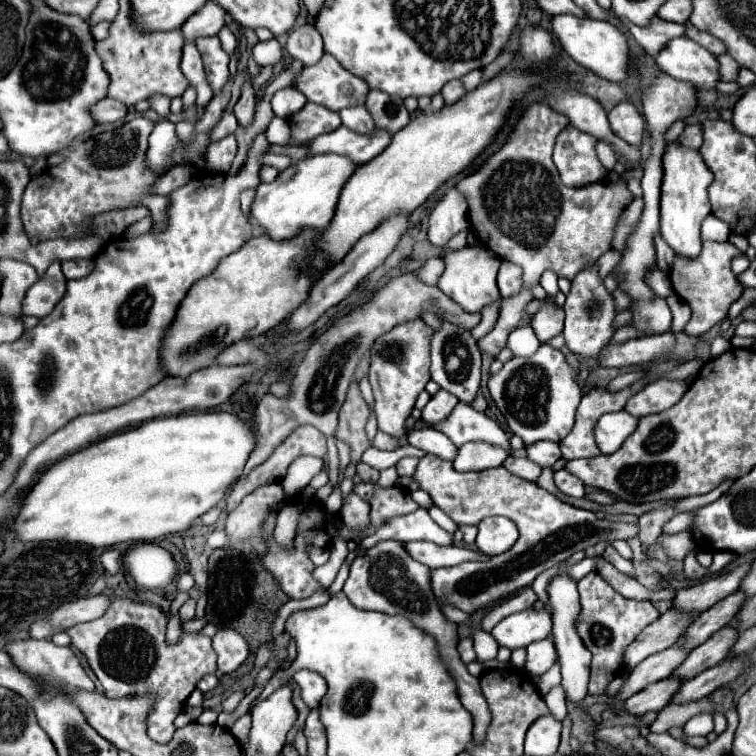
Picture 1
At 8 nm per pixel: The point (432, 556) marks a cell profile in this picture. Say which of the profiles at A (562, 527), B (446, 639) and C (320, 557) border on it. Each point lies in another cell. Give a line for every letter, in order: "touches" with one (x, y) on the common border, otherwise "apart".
A: touches (454, 564)
B: touches (413, 558)
C: apart

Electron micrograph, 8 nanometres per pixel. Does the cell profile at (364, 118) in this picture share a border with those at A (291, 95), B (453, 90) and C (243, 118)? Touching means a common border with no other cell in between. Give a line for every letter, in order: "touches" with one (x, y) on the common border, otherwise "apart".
A: apart
B: apart
C: apart

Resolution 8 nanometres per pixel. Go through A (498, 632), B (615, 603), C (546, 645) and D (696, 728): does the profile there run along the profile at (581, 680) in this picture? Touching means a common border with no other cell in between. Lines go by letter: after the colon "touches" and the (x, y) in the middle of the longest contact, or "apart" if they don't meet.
A: touches (552, 624)
B: touches (581, 638)
C: touches (555, 649)
D: apart

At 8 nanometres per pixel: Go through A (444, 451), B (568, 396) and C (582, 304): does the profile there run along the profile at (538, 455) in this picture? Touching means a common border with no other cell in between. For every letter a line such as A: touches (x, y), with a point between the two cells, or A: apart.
A: apart
B: touches (542, 440)
C: apart

